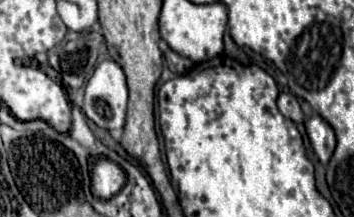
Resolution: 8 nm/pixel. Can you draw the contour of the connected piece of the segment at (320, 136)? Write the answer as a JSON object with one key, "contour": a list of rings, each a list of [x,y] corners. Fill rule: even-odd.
{"contour":[[[311,115],[311,117],[305,119],[305,131],[307,131],[307,137],[311,141],[311,147],[313,147],[315,155],[319,157],[319,161],[323,165],[327,165],[327,161],[331,159],[331,155],[335,151],[335,145],[337,145],[333,129],[329,127],[329,123],[325,123],[323,117]]]}

